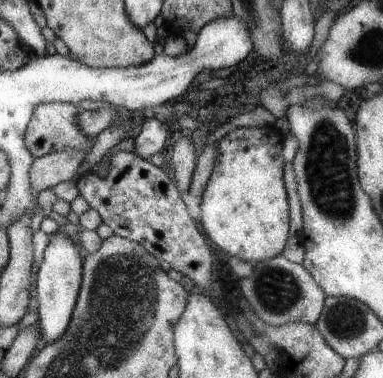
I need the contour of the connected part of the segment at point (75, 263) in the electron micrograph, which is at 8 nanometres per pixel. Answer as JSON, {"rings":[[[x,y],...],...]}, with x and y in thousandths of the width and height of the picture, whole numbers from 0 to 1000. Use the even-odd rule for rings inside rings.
{"rings":[[[154,611],[128,619],[128,643],[120,648],[110,693],[99,701],[97,778],[102,799],[104,897],[112,905],[144,902],[178,868],[185,831],[196,817],[209,754],[219,688],[206,672],[206,648],[196,646],[180,622]]]}

